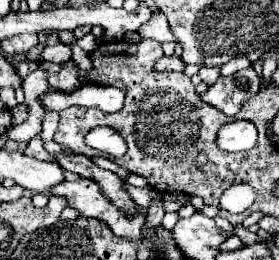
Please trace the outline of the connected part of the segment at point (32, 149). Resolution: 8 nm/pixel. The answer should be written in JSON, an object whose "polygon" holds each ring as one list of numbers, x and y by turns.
{"polygon":[[33,138,29,144,27,144,27,148,25,148,25,154,27,156,31,156,31,158,39,158,39,160,53,160,51,158,51,154,49,152,45,152,45,148,43,148,43,140,41,138]]}

